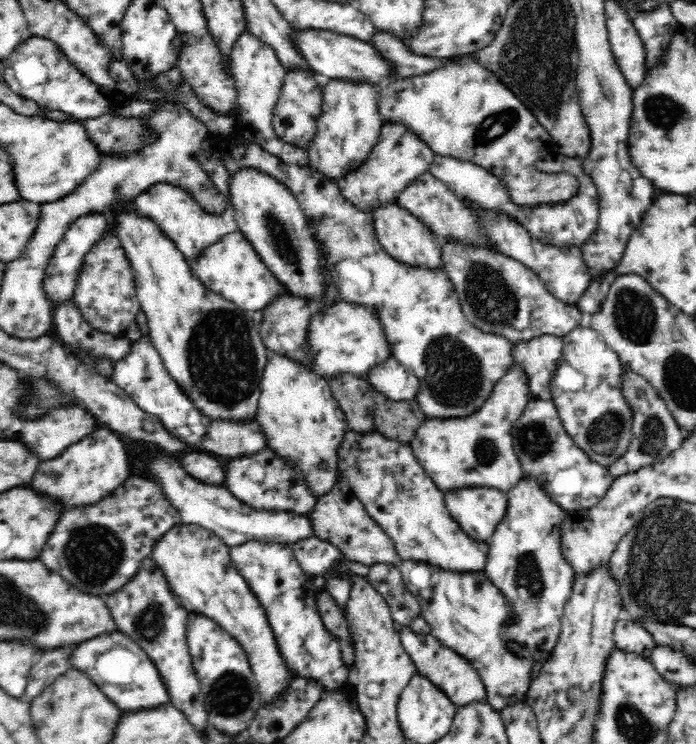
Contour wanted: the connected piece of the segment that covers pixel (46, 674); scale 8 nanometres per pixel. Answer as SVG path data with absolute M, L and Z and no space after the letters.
M64 647L61 649L47 650L39 655L39 661L30 669L30 676L25 696L28 703L42 694L44 688L49 687L61 674L70 669L68 658L74 648Z

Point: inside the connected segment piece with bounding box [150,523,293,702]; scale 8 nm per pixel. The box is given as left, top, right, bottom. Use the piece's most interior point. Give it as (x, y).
(196, 563)

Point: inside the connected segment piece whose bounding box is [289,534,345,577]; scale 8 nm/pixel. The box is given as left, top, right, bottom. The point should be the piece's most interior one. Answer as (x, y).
(315, 556)

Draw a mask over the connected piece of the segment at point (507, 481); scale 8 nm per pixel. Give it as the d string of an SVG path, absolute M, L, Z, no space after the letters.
M512 366L504 378L500 380L480 412L468 418L452 418L452 420L425 419L416 429L416 436L408 443L412 452L434 485L444 494L460 492L474 488L492 488L508 493L524 477L515 455L512 431L515 423L527 408L530 400L528 378L520 366Z

